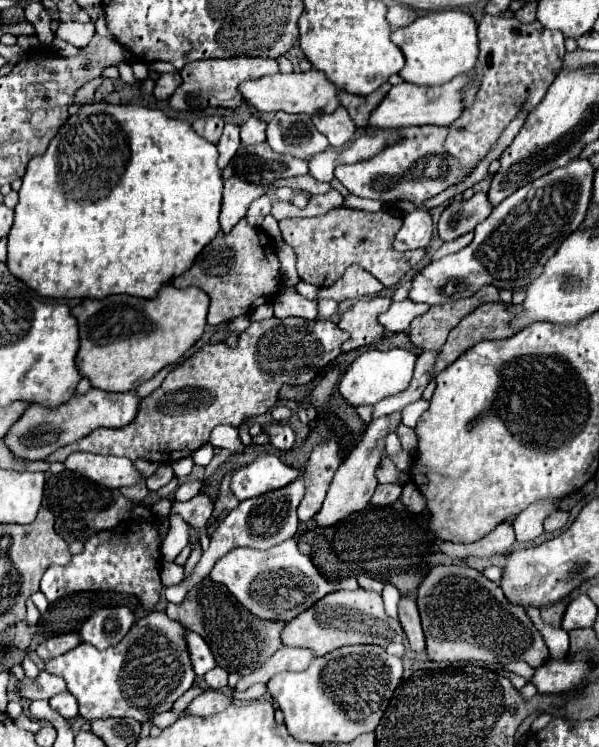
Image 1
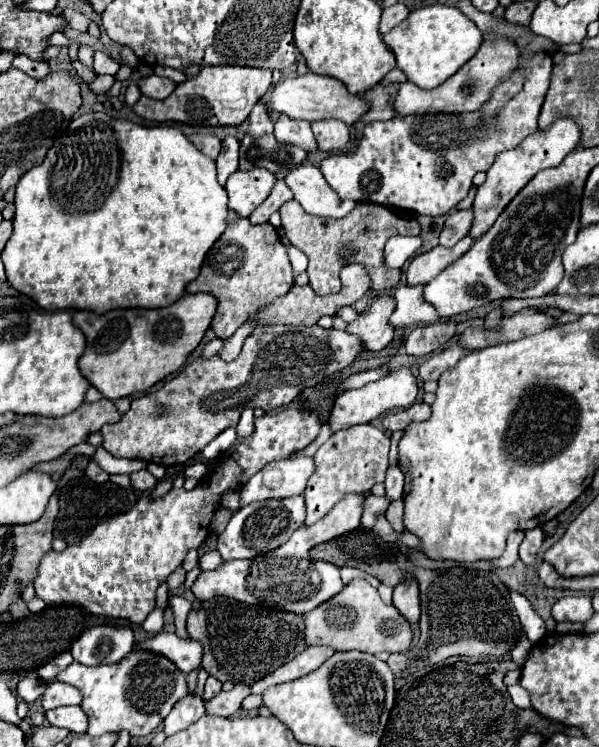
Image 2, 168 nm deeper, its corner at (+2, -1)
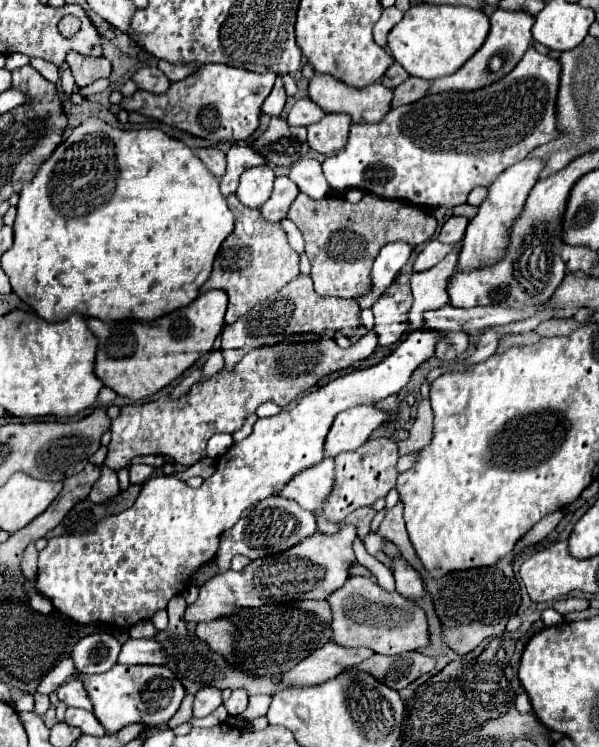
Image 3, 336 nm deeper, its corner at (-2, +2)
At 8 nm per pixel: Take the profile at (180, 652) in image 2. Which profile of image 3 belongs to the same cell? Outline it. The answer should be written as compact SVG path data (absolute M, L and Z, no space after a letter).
M130 638L120 650L120 664L136 666L136 664L164 664L166 654L156 640L134 640Z

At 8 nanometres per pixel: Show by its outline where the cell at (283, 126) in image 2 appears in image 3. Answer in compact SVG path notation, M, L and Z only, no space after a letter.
M308 96L296 100L292 112L288 114L288 124L290 126L310 126L314 122L320 122L324 116L324 110L316 106Z

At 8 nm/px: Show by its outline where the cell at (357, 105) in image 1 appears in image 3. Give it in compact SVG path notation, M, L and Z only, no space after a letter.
M408 78L406 82L402 82L396 90L394 90L394 100L392 100L392 108L398 108L402 104L410 104L422 96L426 96L430 88L430 82L420 80L420 78Z

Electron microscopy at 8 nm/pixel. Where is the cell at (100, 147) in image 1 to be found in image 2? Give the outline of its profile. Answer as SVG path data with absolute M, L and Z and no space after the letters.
M84 113L72 119L66 133L58 137L56 143L50 147L42 165L30 169L20 177L16 185L14 205L16 205L16 213L12 219L14 233L2 251L6 277L16 291L32 297L46 311L86 309L94 313L104 313L118 307L158 309L172 305L180 295L184 295L186 283L198 277L204 255L226 229L226 215L228 215L226 189L216 181L216 161L204 157L178 127L166 127L166 125L144 127L128 119L114 119L106 113Z

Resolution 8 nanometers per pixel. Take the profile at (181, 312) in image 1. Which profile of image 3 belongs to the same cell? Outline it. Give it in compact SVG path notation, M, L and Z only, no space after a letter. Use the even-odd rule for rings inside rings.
M208 290L200 294L190 306L170 312L154 322L102 322L88 318L88 326L98 338L96 376L104 382L104 386L130 400L144 400L156 394L180 374L184 374L202 356L202 352L206 354L212 350L216 336L224 328L226 306L228 296L224 290ZM122 350L130 350L132 354L128 356Z

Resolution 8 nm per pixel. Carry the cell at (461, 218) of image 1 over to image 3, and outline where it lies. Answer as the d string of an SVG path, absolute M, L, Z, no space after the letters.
M452 216L446 220L446 224L442 226L440 234L438 234L438 240L444 242L444 244L456 244L464 238L464 232L466 232L466 226L468 226L468 220L462 218L462 216Z

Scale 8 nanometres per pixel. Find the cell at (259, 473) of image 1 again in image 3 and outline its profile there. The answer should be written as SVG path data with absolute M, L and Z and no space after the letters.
M326 458L320 464L294 476L280 492L280 496L296 500L302 508L316 512L328 500L334 482L334 460Z

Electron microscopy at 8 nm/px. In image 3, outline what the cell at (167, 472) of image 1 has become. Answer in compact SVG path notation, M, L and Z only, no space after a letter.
M132 464L130 466L130 484L144 484L152 476L154 468L146 464Z

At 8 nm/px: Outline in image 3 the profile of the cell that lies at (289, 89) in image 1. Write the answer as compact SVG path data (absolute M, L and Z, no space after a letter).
M314 74L314 78L310 80L310 88L308 88L308 96L324 110L324 112L344 112L348 116L352 116L352 122L358 124L370 124L370 122L380 122L380 118L384 118L384 114L388 114L388 110L392 108L392 90L382 86L382 84L370 84L362 90L358 88L350 88L344 82L332 78L332 76L324 76L324 74Z

